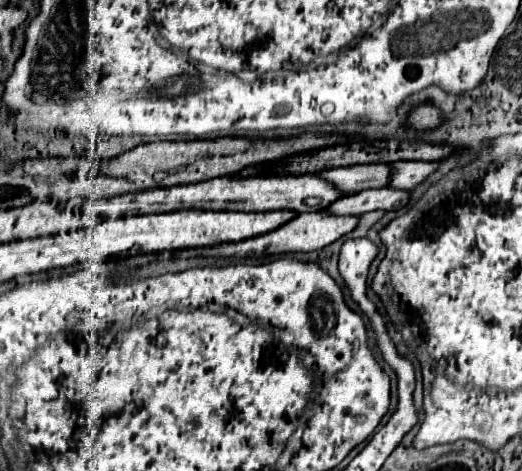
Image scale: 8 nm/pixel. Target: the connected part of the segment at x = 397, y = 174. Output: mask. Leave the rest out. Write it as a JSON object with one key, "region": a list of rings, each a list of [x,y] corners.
{"region":[[[401,160],[395,164],[389,164],[389,186],[399,190],[411,190],[417,186],[423,178],[427,178],[437,164],[435,162],[421,162],[421,160]]]}

